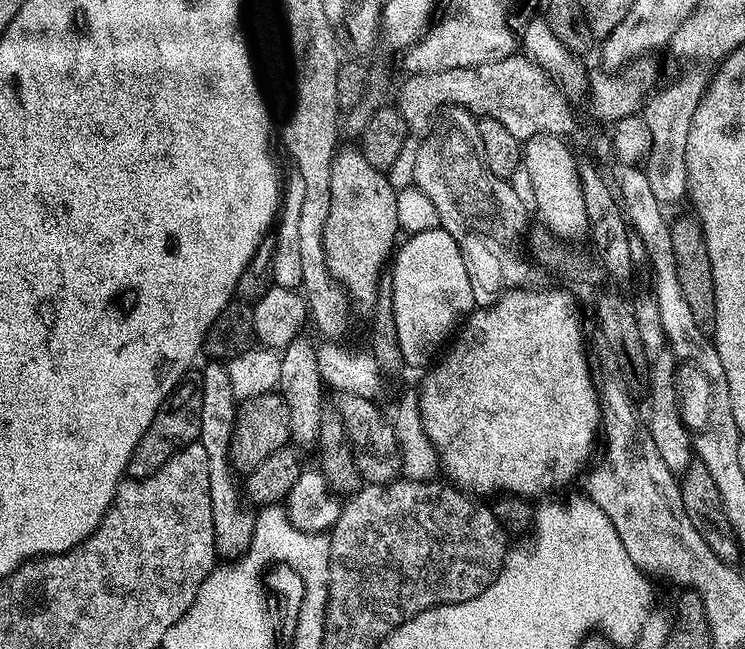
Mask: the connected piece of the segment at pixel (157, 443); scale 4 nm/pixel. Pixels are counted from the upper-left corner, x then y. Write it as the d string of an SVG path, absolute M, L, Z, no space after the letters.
M185 378L164 399L162 406L158 406L158 414L154 414L154 422L146 426L146 434L142 434L138 446L134 446L134 454L128 463L127 475L133 480L141 480L154 474L174 453L181 452L188 445L199 441L201 426L202 386L199 379Z

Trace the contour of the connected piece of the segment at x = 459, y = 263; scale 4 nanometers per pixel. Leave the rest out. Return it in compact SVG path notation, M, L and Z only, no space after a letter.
M433 226L425 232L413 232L405 240L408 241L404 245L401 243L395 253L390 273L398 346L405 365L427 365L437 355L436 347L457 331L461 321L477 305L474 290L470 290L470 274L466 270L462 250L446 229Z

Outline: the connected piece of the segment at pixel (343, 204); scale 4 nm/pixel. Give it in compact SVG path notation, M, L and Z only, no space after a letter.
M337 151L336 159L332 161L330 214L326 218L324 249L332 279L344 290L349 301L372 302L380 291L380 271L384 263L385 268L389 263L400 232L396 193L389 177L374 170L360 151Z

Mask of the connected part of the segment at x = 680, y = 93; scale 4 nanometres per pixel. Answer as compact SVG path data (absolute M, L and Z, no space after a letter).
M686 77L684 86L675 88L668 84L664 89L657 89L645 103L642 117L651 134L651 149L644 166L647 177L650 178L650 188L660 203L676 202L687 195L688 179L686 178L685 150L689 138L690 122L694 111L703 96L704 84L694 78Z

